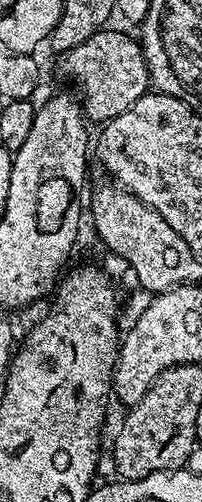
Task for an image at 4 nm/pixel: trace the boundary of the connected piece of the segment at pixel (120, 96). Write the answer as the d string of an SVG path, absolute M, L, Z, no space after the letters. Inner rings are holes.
M101 29L83 44L60 53L57 58L60 74L69 80L75 80L81 88L84 115L93 124L107 123L131 109L137 98L145 96L151 86L147 60L140 41L111 29Z

